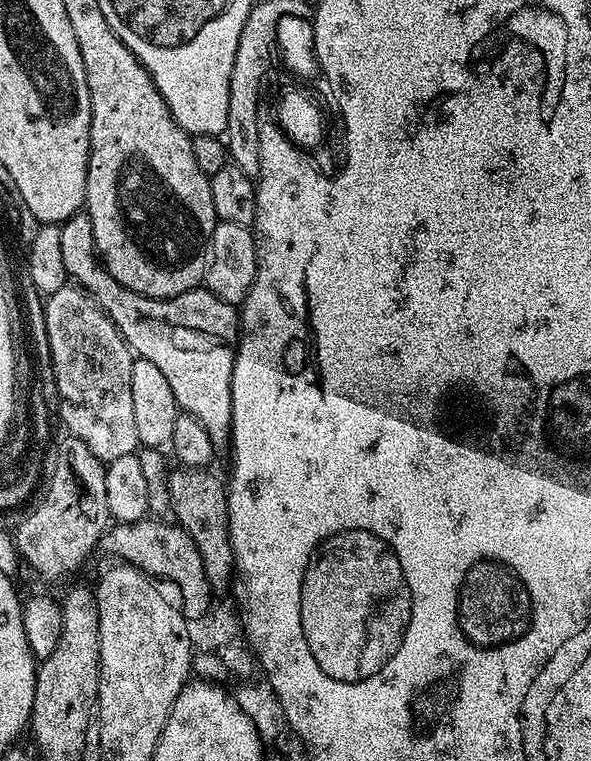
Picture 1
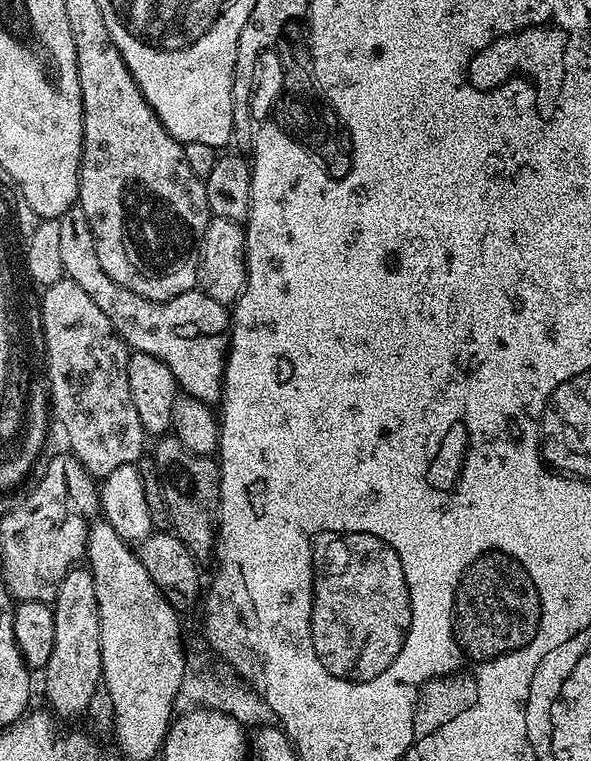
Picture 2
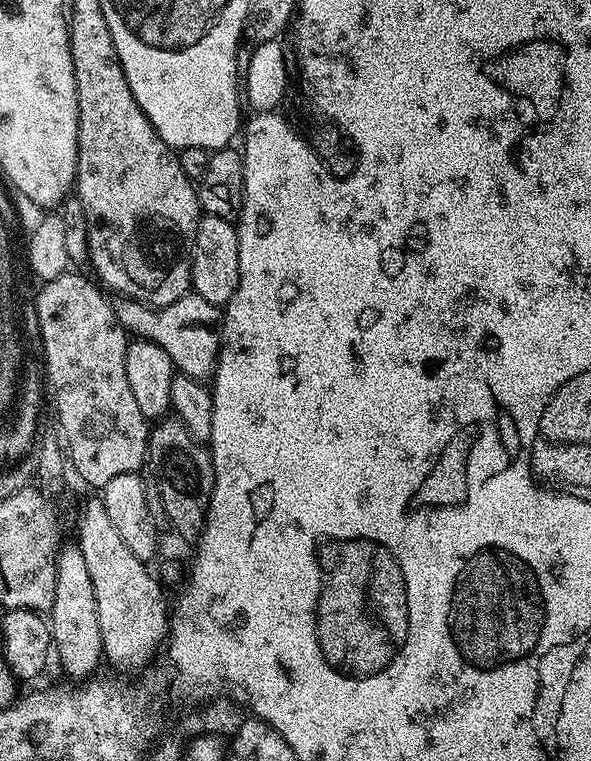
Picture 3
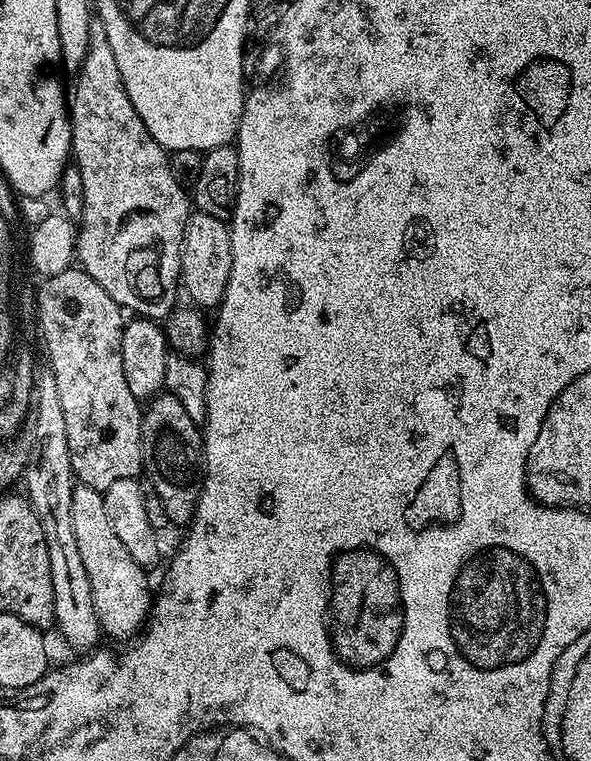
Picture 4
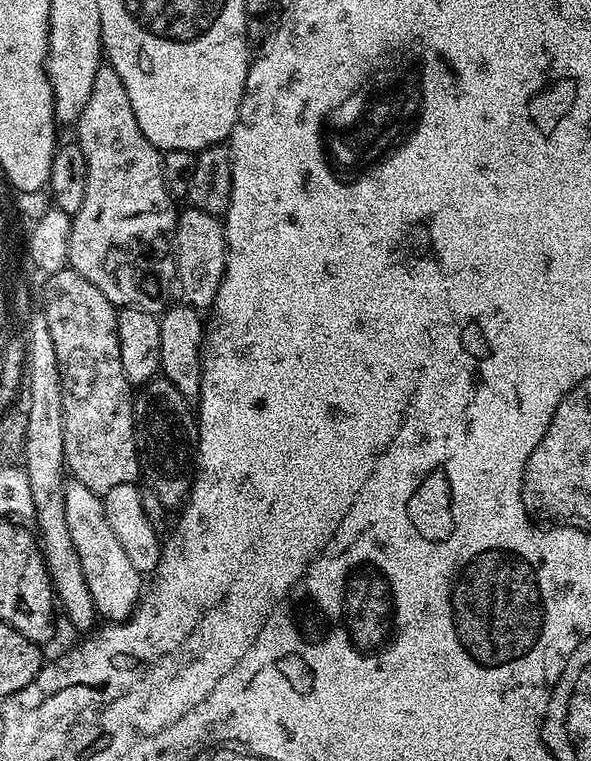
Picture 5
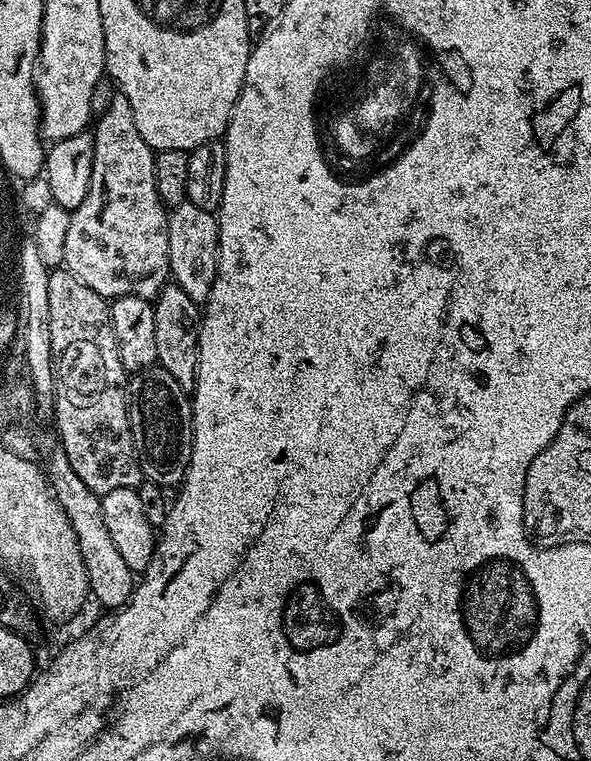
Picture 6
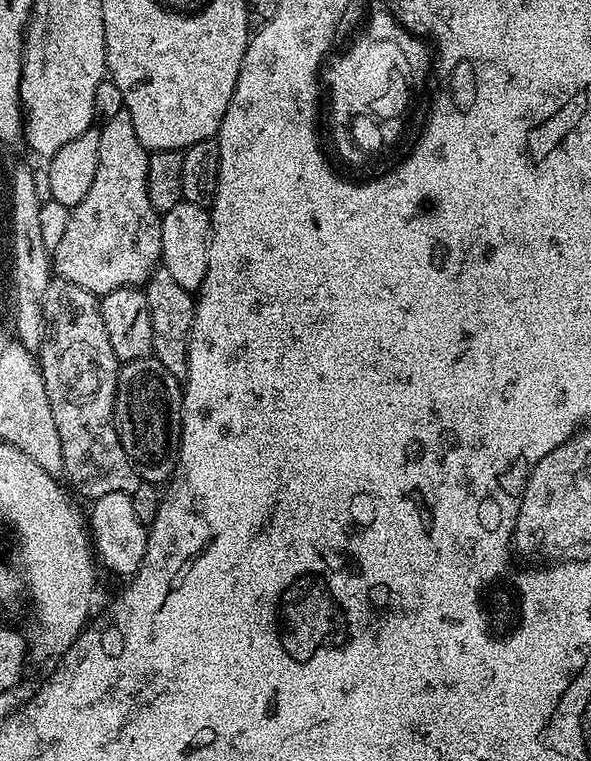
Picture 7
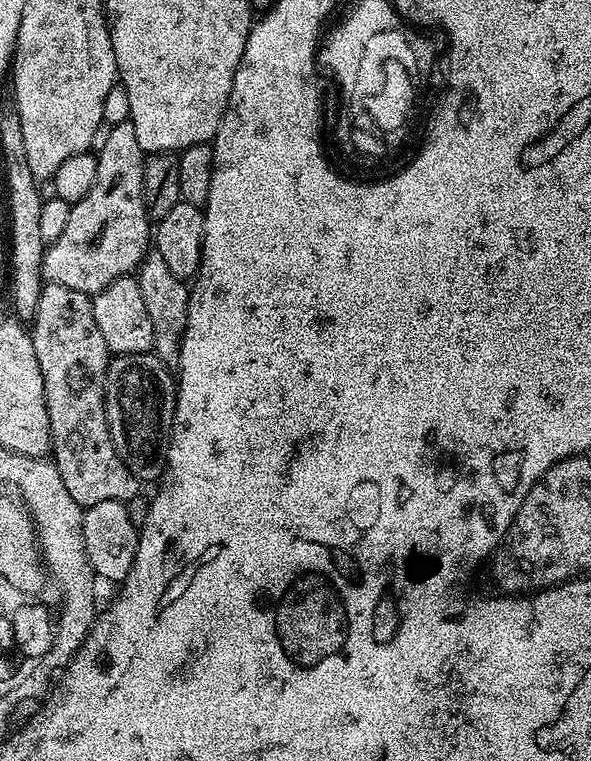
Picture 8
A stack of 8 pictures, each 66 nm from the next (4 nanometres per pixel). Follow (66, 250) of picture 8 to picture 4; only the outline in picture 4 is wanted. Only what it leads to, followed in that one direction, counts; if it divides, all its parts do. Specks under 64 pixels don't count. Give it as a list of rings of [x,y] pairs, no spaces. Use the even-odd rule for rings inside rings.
[[[94,22],[90,26],[90,42],[84,63],[78,69],[78,75],[80,77],[76,80],[76,93],[73,96],[71,93],[70,96],[70,119],[72,121],[72,151],[70,156],[81,172],[82,190],[84,191],[84,215],[78,221],[76,234],[76,260],[79,267],[83,268],[86,274],[90,274],[90,278],[94,278],[94,282],[98,282],[98,286],[102,286],[102,290],[106,290],[106,294],[110,294],[110,298],[114,298],[114,302],[118,302],[121,308],[140,318],[157,322],[163,321],[177,307],[176,292],[178,296],[182,288],[180,259],[184,249],[184,231],[190,215],[189,193],[186,191],[185,185],[180,184],[178,178],[174,178],[169,153],[152,137],[150,130],[146,130],[142,118],[138,118],[138,110],[134,110],[130,98],[126,94],[126,86],[122,86],[122,74],[118,74],[118,61],[114,58],[114,50],[110,50],[106,30],[98,22]]]

